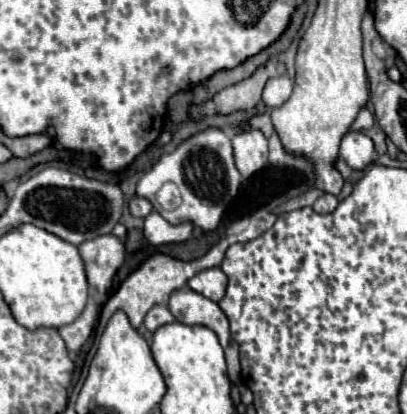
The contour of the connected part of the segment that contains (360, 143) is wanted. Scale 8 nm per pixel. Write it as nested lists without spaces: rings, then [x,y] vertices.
[[[347,132],[341,140],[341,152],[339,156],[353,168],[363,172],[373,160],[375,160],[375,150],[373,142],[369,136],[363,132]]]

